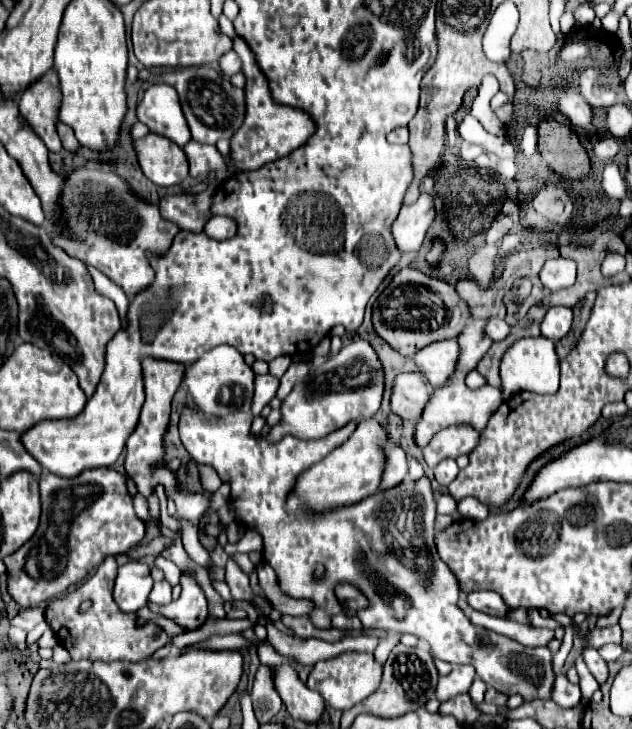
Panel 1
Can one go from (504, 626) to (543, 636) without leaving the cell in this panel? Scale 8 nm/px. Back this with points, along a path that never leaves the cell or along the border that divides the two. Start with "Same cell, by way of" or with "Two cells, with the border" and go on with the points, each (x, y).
Same cell, by way of (524, 633)

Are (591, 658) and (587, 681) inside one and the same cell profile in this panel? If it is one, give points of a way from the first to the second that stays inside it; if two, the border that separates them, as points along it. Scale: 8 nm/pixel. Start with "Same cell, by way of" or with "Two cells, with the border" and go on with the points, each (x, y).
Two cells, with the border (581, 656), (590, 673), (601, 684)

